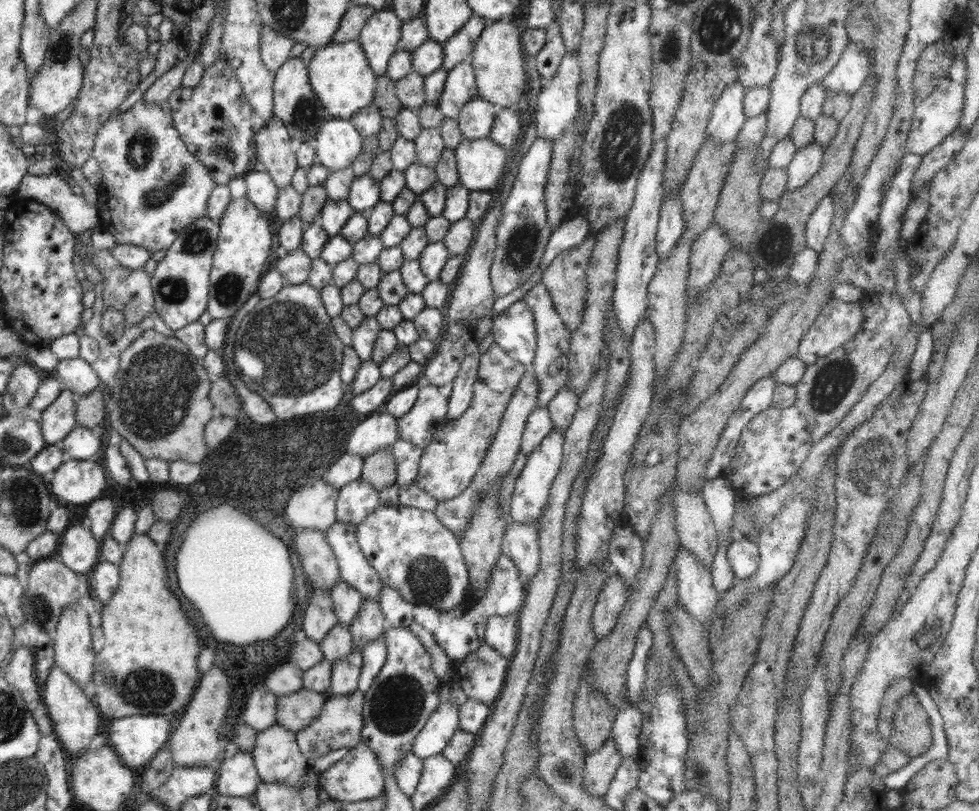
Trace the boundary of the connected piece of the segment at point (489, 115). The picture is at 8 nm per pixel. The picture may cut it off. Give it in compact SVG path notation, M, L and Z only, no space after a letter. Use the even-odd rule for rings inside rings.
M476 97L468 100L456 118L463 138L483 139L488 137L496 112L497 107L487 100Z

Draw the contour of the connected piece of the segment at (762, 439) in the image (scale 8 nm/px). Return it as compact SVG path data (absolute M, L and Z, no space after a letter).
M795 405L786 408L770 406L756 414L742 431L724 476L735 489L741 489L745 497L771 494L796 476L812 445L807 420Z

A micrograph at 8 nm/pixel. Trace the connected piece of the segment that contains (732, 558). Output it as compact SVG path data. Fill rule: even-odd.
M748 538L732 540L727 548L727 559L737 579L752 576L759 567L759 546Z

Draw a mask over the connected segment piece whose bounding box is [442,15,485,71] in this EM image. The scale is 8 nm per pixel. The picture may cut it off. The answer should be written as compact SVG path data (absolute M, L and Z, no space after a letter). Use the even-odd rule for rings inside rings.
M470 16L466 26L462 27L454 36L451 36L443 45L444 58L442 68L452 70L461 62L470 61L473 46L479 34L484 30L485 20L478 16Z

